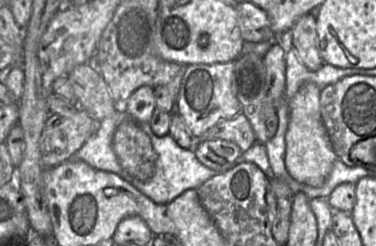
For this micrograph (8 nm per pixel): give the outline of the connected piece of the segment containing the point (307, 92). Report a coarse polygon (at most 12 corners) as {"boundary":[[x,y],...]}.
{"boundary":[[321,89],[289,101],[285,165],[321,187],[338,159],[320,109]]}

